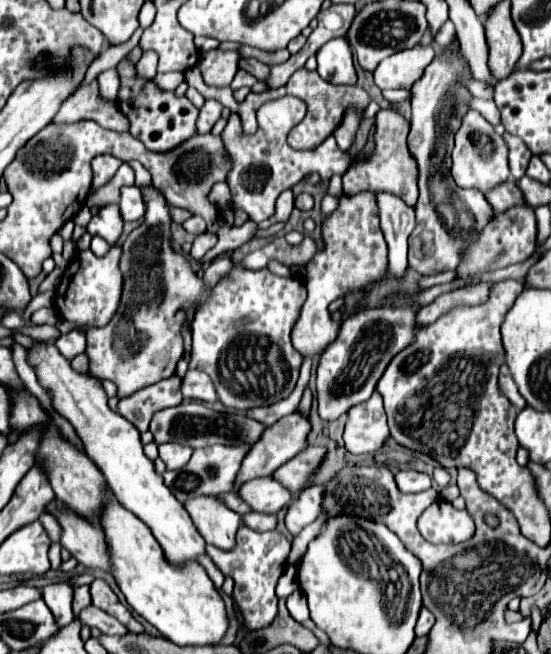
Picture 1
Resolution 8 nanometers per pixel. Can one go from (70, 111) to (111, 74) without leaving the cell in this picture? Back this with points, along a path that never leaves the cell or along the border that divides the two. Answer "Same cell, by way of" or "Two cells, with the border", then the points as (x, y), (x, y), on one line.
Two cells, with the border (97, 79), (97, 83), (100, 87), (100, 96), (103, 96), (104, 100), (112, 101), (112, 104), (118, 104)

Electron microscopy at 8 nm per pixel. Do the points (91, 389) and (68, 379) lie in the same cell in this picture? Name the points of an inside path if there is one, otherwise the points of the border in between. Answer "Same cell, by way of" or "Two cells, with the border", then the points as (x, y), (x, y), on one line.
Same cell, by way of (79, 382)

